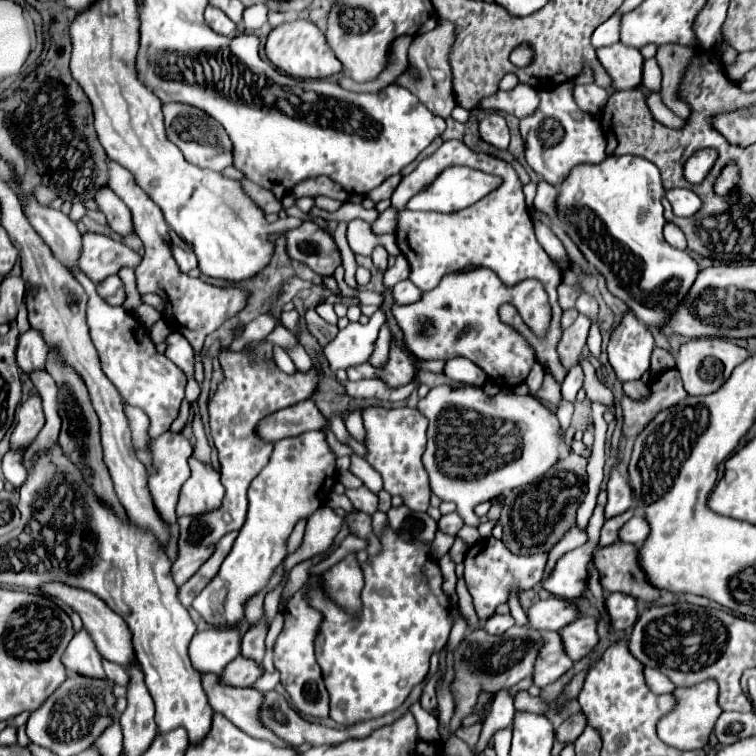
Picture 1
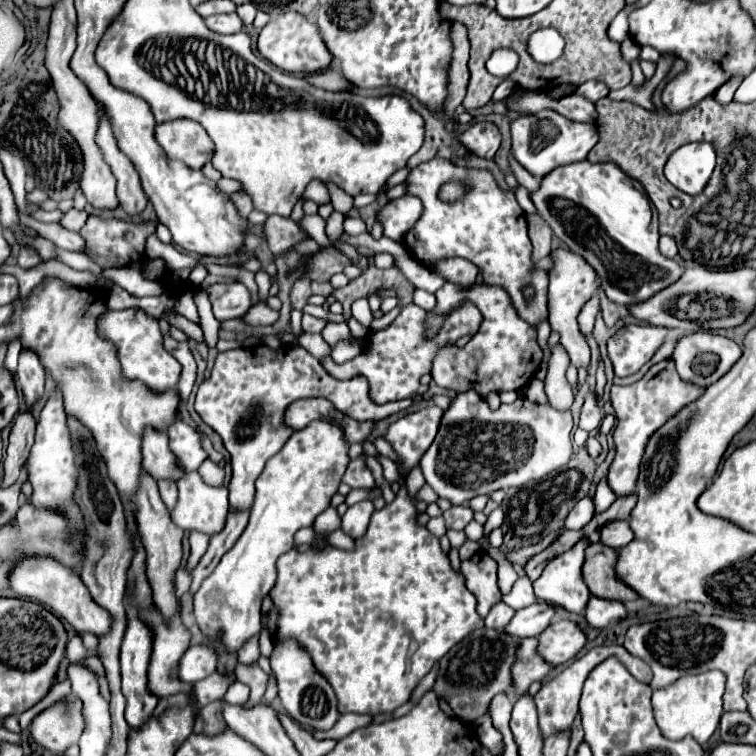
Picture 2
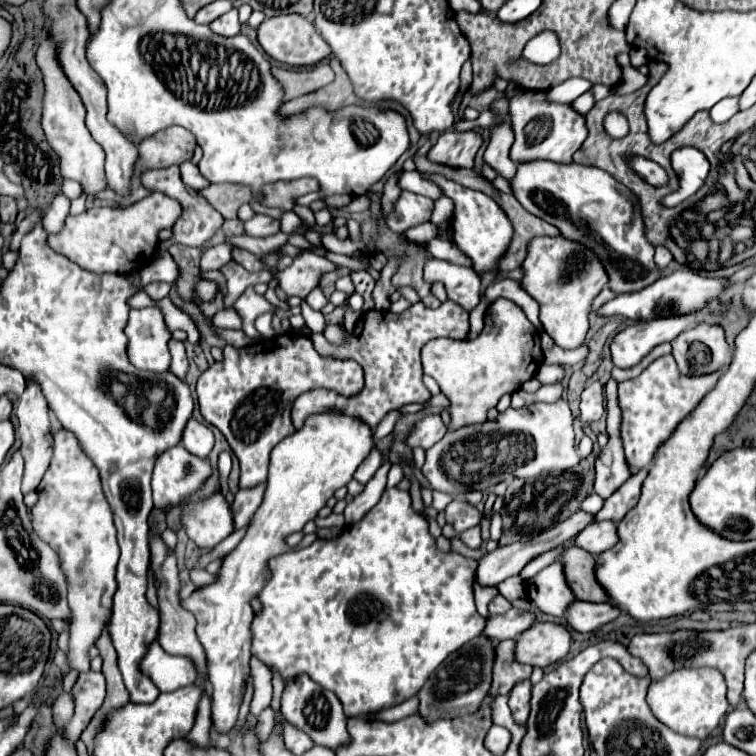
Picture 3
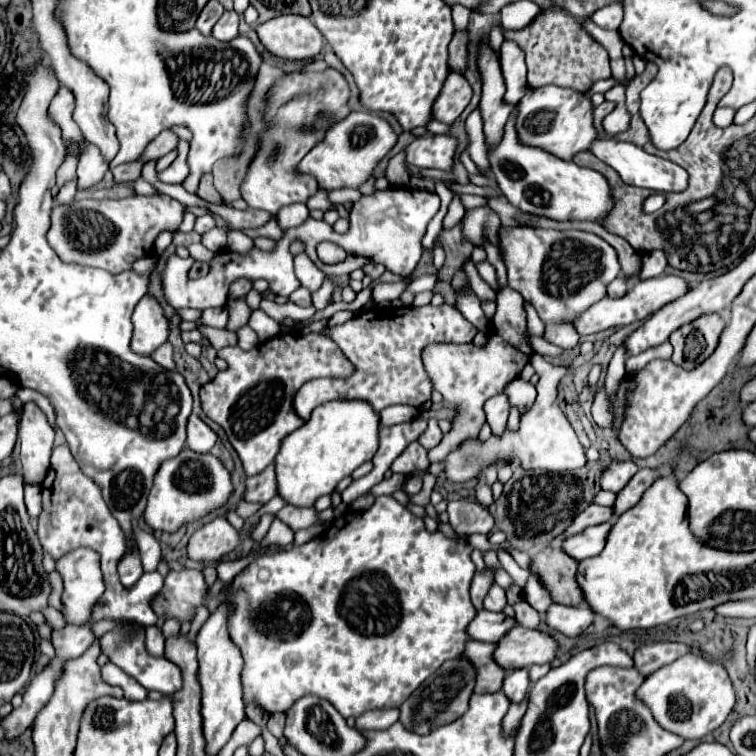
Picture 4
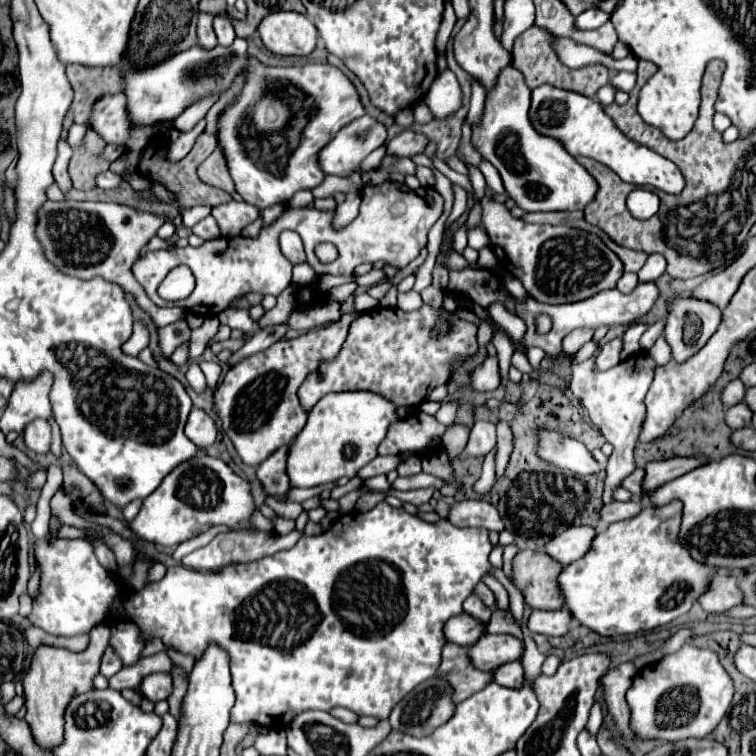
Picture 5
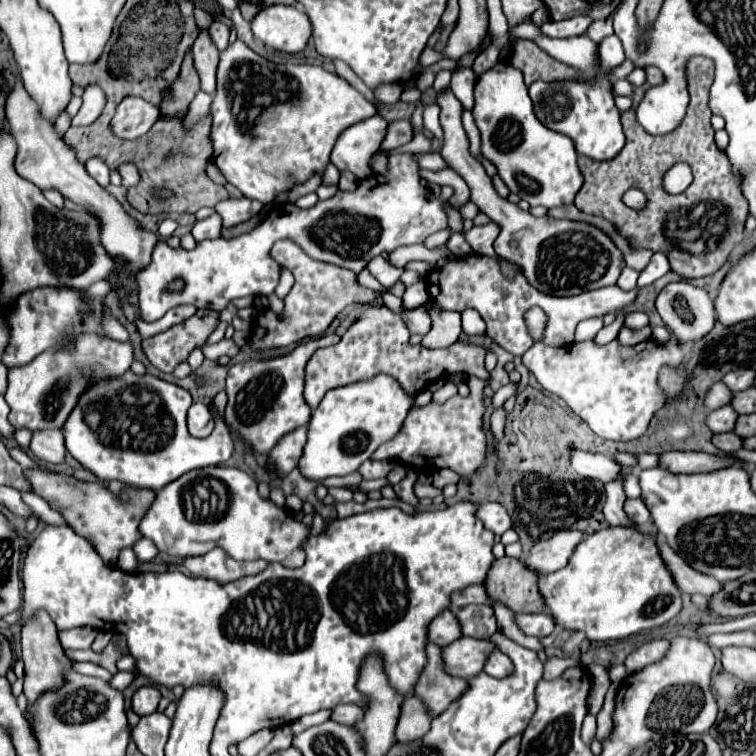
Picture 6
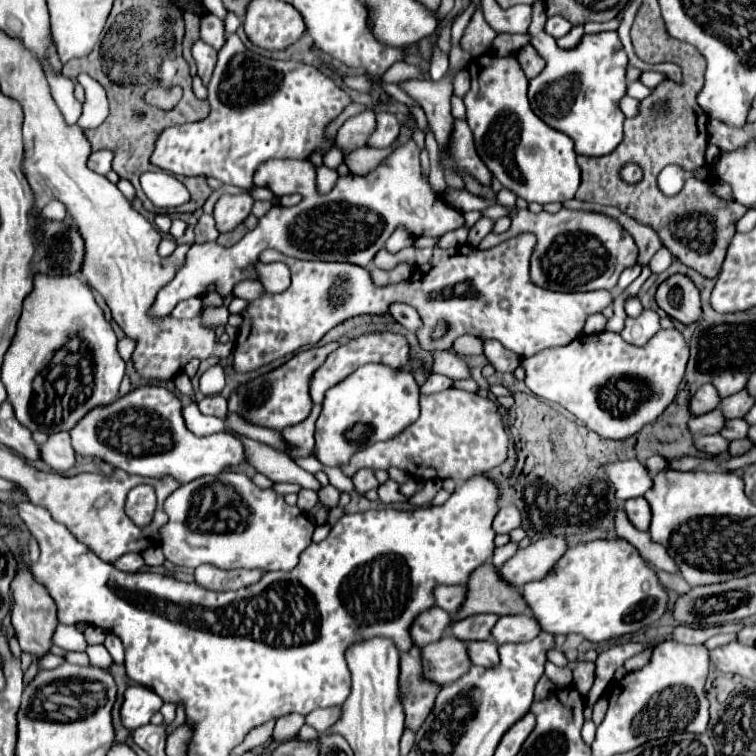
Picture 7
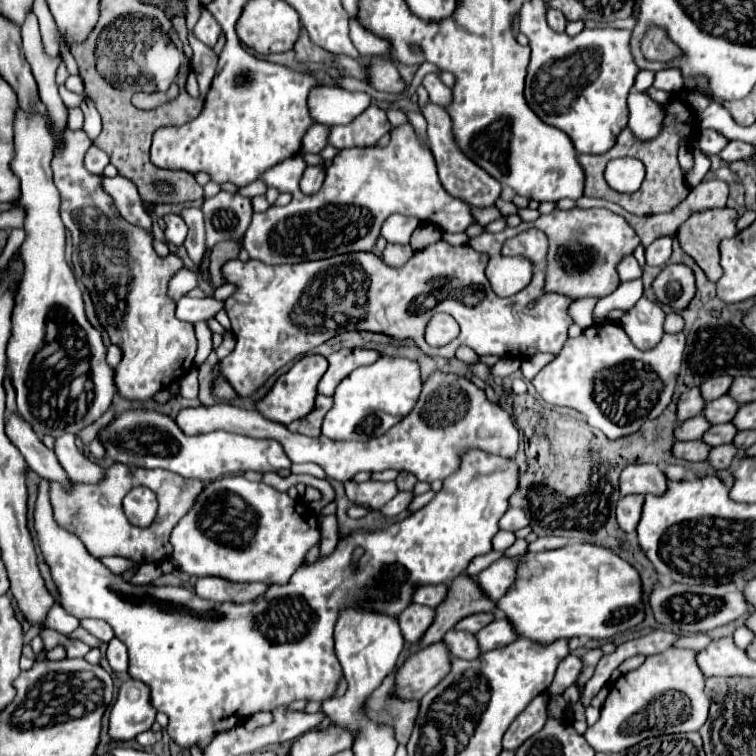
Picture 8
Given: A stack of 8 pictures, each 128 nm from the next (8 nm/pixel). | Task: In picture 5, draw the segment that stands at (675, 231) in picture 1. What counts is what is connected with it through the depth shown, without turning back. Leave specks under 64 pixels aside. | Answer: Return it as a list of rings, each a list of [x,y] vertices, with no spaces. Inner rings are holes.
[[[650,254],[644,268],[638,272],[640,282],[656,282],[666,270],[666,260],[662,254]]]

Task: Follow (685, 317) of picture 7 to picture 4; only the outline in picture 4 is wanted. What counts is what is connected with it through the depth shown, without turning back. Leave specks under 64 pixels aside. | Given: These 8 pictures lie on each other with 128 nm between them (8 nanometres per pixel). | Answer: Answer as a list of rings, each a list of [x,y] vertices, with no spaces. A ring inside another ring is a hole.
[[[704,314],[690,326],[682,326],[670,336],[670,344],[674,346],[672,360],[684,370],[694,370],[702,364],[710,354],[718,348],[720,334],[726,322],[718,314]]]

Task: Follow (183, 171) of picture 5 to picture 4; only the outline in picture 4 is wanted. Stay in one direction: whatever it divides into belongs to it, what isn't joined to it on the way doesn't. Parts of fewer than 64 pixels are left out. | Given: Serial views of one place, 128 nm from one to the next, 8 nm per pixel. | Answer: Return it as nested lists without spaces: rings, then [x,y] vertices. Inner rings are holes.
[[[206,174],[206,178],[202,178],[202,182],[200,182],[200,188],[198,188],[198,192],[196,192],[200,198],[204,198],[206,202],[212,202],[212,204],[218,204],[222,198],[218,196],[218,192],[214,190],[214,186],[212,186],[212,176],[210,174]]]

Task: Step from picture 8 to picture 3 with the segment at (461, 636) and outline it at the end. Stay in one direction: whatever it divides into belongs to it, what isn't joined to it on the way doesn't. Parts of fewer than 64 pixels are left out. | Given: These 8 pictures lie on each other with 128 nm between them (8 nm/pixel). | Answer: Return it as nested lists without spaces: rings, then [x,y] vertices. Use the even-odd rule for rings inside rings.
[[[524,680],[520,682],[518,686],[514,686],[514,690],[510,692],[510,710],[512,710],[512,718],[516,724],[520,726],[526,726],[528,722],[528,716],[530,716],[530,680]]]

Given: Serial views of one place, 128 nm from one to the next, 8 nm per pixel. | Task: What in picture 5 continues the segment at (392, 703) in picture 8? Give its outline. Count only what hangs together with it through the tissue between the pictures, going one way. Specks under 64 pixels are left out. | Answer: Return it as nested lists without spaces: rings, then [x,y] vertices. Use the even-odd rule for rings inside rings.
[[[450,642],[442,652],[438,674],[448,678],[448,682],[454,686],[454,702],[462,702],[494,682],[494,672],[476,668],[468,656],[468,650],[468,646],[456,646],[454,642]]]

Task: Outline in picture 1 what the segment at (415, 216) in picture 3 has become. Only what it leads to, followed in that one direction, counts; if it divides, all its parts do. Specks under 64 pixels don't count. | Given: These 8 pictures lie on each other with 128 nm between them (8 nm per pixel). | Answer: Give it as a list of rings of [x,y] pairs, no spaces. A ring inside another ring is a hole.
[[[450,166],[450,168],[443,170],[432,184],[428,184],[426,190],[418,192],[408,202],[408,208],[410,210],[436,211],[439,213],[455,212],[472,206],[474,202],[478,202],[478,200],[495,190],[500,184],[500,178],[476,170],[476,168]],[[392,208],[384,210],[380,214],[380,218],[372,224],[372,232],[374,234],[386,234],[388,232],[394,232],[394,222],[396,222],[396,214]]]

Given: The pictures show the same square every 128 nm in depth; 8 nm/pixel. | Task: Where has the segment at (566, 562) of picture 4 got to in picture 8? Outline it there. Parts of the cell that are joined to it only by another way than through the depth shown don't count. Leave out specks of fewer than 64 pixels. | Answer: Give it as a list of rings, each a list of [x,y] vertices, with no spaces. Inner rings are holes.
[[[460,574],[448,586],[450,586],[450,594],[446,596],[446,602],[442,602],[442,606],[436,608],[436,618],[434,618],[430,630],[424,634],[420,646],[440,642],[444,638],[444,634],[458,624],[458,620],[462,620],[470,614],[498,612],[496,602],[490,600],[482,592],[476,578],[472,578],[468,574]]]

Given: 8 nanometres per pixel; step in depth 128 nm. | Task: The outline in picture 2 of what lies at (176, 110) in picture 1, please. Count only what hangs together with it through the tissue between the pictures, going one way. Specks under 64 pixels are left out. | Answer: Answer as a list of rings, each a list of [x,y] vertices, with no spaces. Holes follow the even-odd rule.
[[[176,118],[162,122],[156,126],[156,138],[168,158],[182,160],[194,170],[202,170],[214,156],[214,142],[196,120]]]

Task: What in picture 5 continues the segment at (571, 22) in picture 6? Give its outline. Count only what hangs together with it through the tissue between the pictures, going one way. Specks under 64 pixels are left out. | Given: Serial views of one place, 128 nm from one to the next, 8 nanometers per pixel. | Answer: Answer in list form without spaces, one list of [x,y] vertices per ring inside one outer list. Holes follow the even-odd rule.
[[[592,8],[592,10],[586,10],[580,16],[576,16],[576,26],[584,28],[584,30],[594,30],[594,28],[600,28],[602,24],[606,24],[608,20],[610,20],[608,12]]]

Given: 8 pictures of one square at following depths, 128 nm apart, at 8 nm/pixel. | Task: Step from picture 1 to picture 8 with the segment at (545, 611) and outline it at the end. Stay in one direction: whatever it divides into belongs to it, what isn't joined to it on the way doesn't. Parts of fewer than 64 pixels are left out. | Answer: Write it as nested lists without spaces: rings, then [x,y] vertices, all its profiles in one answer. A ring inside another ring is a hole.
[[[410,604],[400,616],[398,624],[402,630],[402,636],[410,644],[418,644],[424,636],[424,632],[430,628],[430,624],[436,618],[436,610],[422,604]]]

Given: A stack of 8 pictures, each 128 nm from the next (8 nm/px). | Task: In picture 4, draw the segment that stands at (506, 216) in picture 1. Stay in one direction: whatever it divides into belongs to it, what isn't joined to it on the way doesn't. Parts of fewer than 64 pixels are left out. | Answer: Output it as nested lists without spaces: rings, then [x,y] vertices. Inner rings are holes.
[[[478,206],[466,210],[462,220],[462,234],[464,240],[468,240],[472,246],[484,248],[484,242],[498,246],[500,226],[500,218],[490,206]]]

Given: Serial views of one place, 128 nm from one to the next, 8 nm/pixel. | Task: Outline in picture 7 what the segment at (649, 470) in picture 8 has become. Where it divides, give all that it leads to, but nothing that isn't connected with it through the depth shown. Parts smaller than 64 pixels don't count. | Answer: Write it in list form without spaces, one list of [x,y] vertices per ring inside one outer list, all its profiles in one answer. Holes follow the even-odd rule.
[[[622,460],[606,464],[602,466],[602,470],[608,474],[610,482],[614,484],[618,500],[638,498],[650,488],[650,476],[638,460]]]

